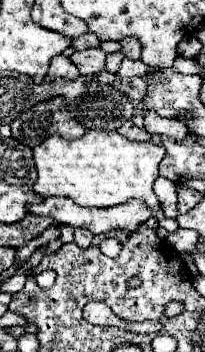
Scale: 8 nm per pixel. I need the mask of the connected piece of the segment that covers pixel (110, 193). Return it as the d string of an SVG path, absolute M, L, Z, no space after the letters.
M86 131L80 139L68 141L60 135L48 137L34 149L34 161L38 169L38 181L34 191L42 197L70 197L82 207L114 207L128 203L130 199L142 199L162 219L162 227L168 233L178 229L176 221L164 217L158 207L158 197L152 189L158 179L158 165L164 157L164 147L154 143L128 141L116 131Z

